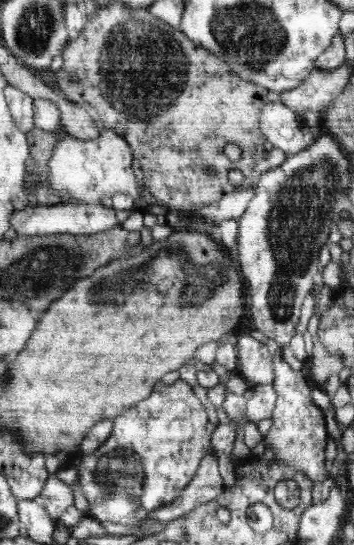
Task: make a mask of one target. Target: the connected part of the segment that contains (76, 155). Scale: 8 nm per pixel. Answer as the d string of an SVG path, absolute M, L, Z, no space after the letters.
M34 99L35 127L52 132L56 131L59 142L52 158L48 160L48 185L60 197L66 197L62 203L98 203L104 197L114 193L128 193L137 196L138 178L132 169L133 151L122 135L114 129L100 126L101 131L95 139L76 140L60 124L61 114L54 102L45 99Z

